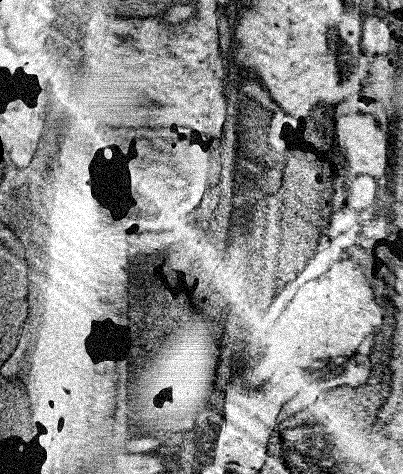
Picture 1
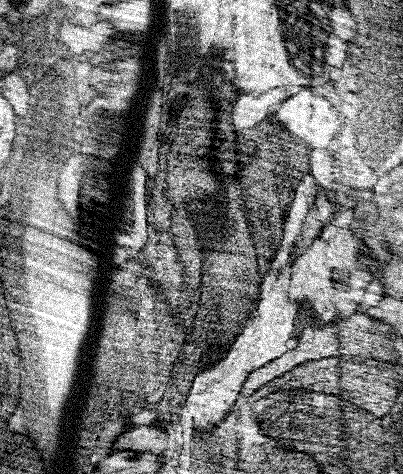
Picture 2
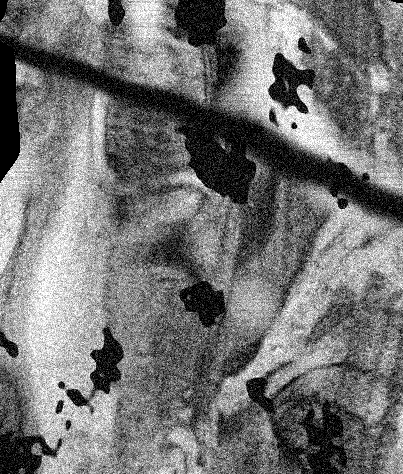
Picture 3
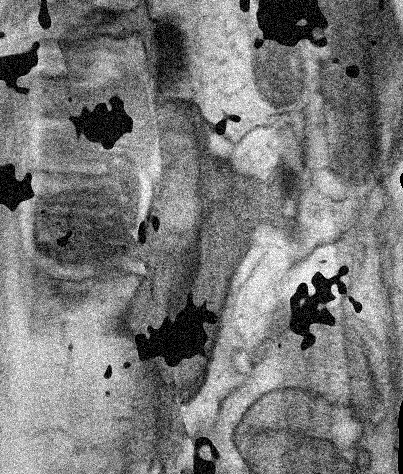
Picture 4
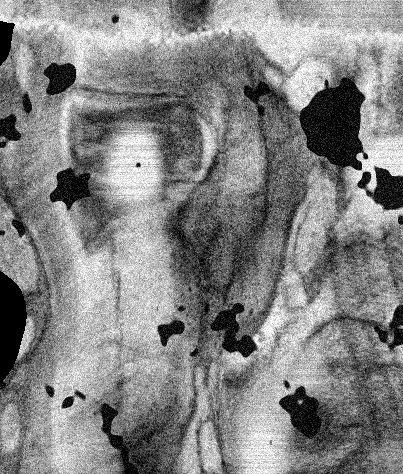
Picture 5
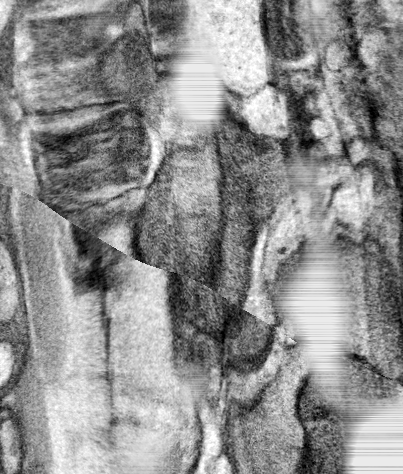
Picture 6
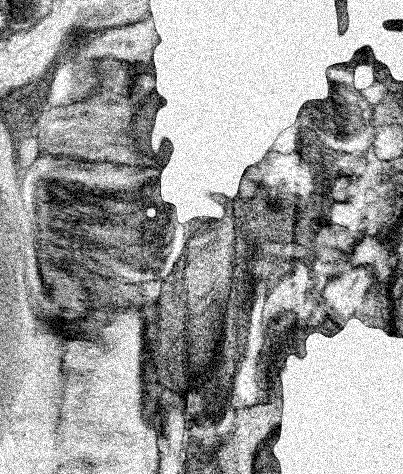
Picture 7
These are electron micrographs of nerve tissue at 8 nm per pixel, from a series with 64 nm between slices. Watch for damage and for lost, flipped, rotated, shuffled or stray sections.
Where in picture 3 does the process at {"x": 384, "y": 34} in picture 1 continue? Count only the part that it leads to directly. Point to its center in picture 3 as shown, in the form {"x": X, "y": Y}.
{"x": 380, "y": 78}

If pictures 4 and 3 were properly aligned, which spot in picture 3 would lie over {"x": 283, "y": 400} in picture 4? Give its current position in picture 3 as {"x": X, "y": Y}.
{"x": 325, "y": 376}

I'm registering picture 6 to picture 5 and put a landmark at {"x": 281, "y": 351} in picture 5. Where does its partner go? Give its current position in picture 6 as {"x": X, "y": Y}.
{"x": 285, "y": 388}

